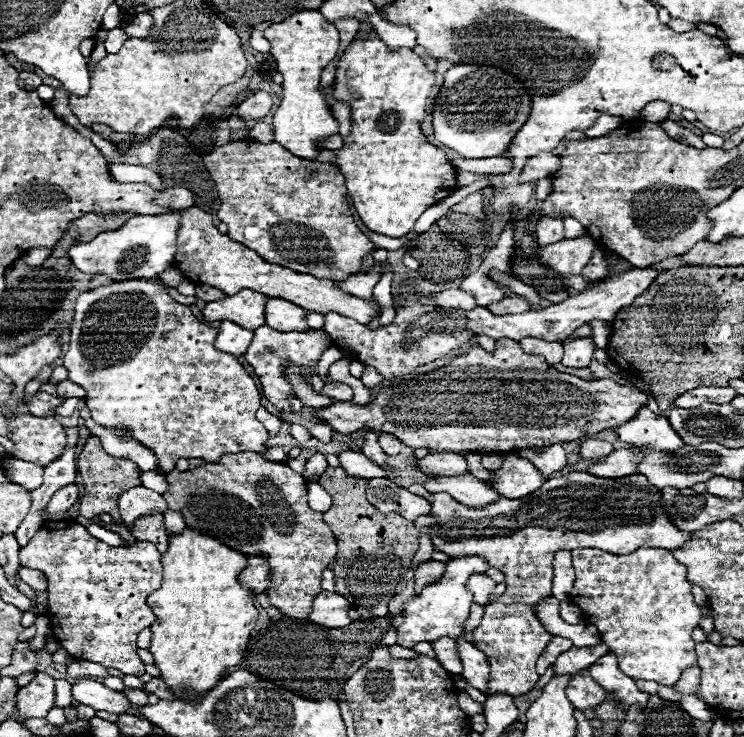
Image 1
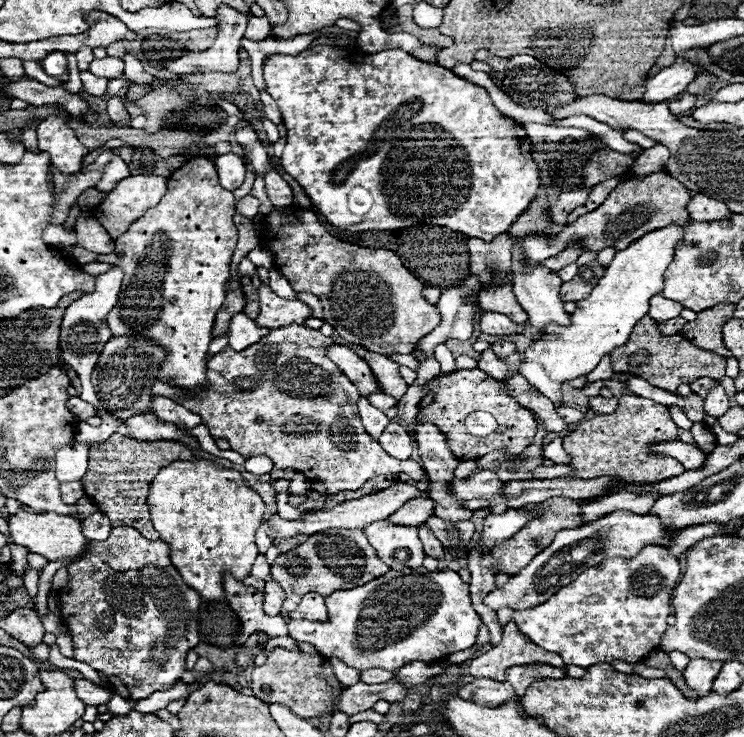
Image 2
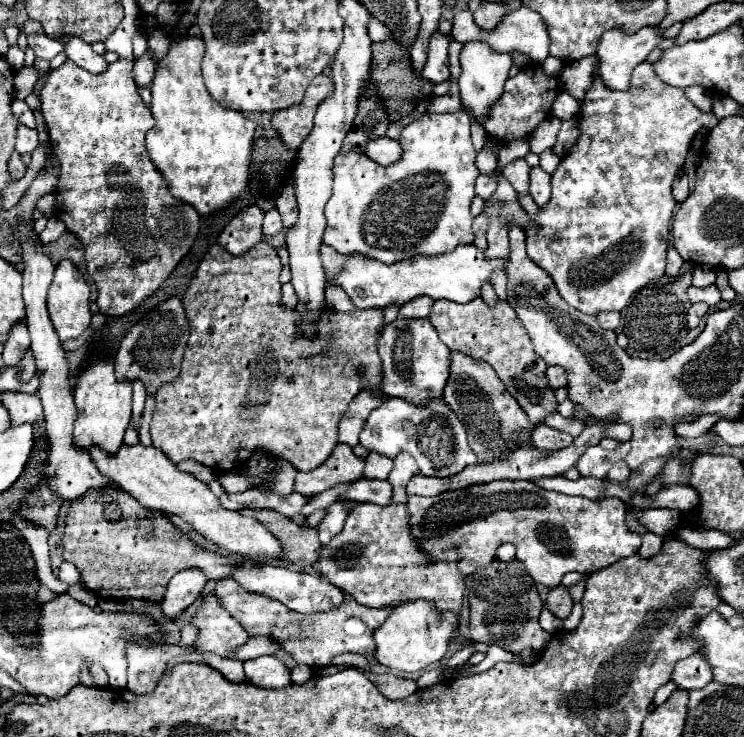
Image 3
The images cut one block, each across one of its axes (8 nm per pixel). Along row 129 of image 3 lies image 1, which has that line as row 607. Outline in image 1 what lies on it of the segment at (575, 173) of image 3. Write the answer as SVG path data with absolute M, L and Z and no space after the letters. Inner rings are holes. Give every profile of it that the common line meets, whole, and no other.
M574 548L572 550L572 562L574 562L574 570L576 570L576 582L574 582L574 590L572 590L572 604L576 604L588 618L590 624L594 624L598 628L598 632L602 634L602 642L610 646L610 652L618 656L618 664L620 664L620 670L626 674L626 676L632 676L632 678L642 678L642 680L654 680L662 686L674 686L676 680L680 680L684 668L692 668L696 666L696 652L694 652L694 646L696 642L692 640L692 630L700 624L700 620L704 616L708 618L714 618L714 610L712 608L702 608L694 602L694 596L692 596L692 584L686 580L686 568L684 564L680 564L670 550L664 550L664 548L636 548L634 552L630 554L610 554L610 552L604 552L604 550L598 550L598 548Z

